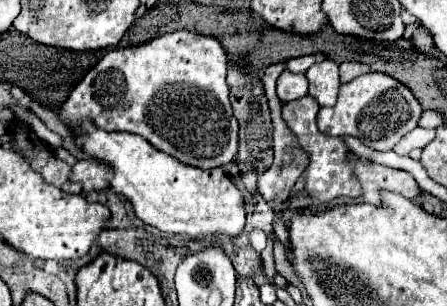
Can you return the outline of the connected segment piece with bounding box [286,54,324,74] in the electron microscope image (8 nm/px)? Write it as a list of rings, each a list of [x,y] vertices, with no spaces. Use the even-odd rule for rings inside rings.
[[[318,54],[300,56],[300,58],[290,58],[290,60],[286,62],[286,70],[290,70],[292,74],[304,74],[312,64],[316,64],[316,62],[320,62],[320,60],[324,60],[324,58],[318,56]]]

